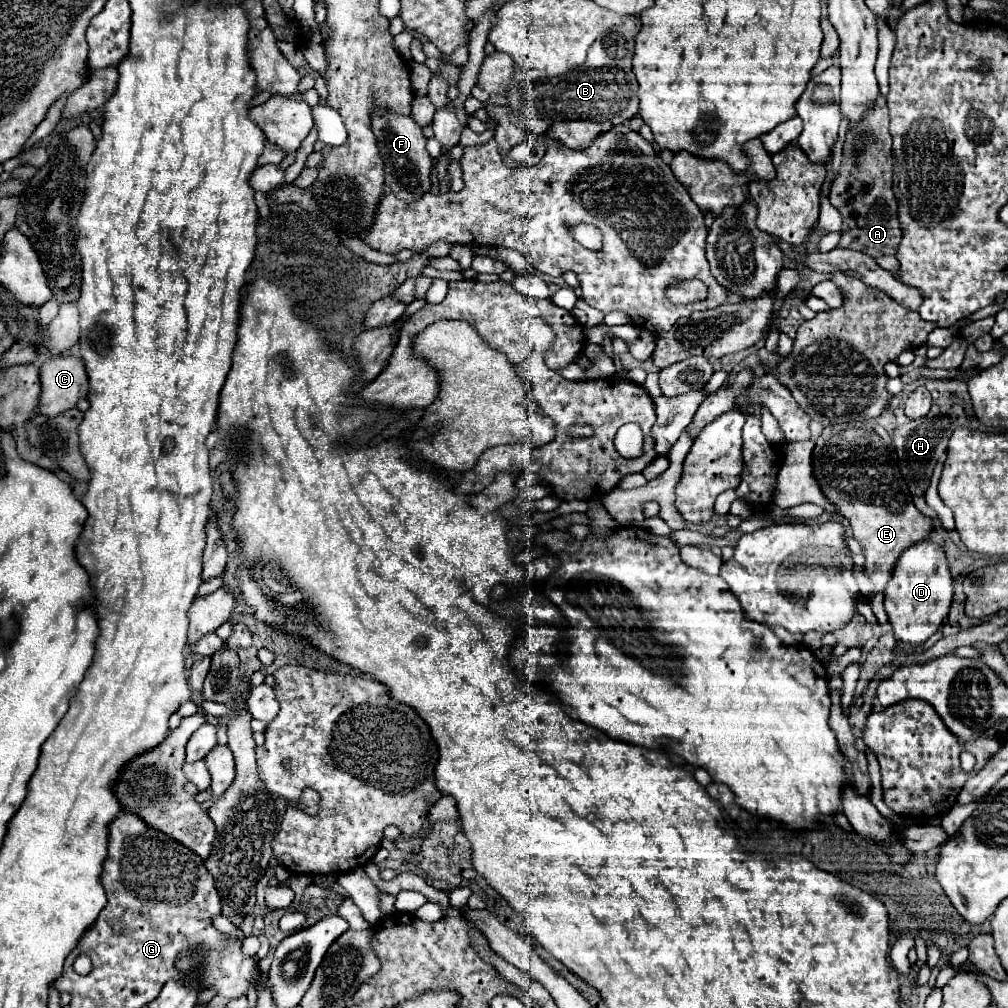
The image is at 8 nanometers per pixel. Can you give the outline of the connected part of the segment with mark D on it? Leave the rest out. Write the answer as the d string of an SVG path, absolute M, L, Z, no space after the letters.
M926 539L908 547L900 555L884 591L884 607L888 613L888 621L894 627L896 641L910 647L924 645L926 639L934 635L948 617L954 593L952 585L954 579L946 563L944 549L940 545Z

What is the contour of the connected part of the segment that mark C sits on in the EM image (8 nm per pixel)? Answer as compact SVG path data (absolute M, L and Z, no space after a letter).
M50 357L40 365L40 407L36 413L56 417L88 395L88 375L76 357Z

